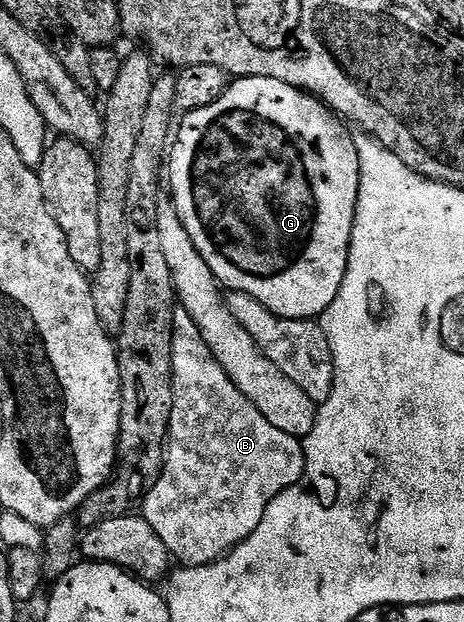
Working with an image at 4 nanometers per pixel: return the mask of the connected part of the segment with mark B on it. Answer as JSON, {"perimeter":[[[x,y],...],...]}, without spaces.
{"perimeter":[[[182,307],[176,308],[173,319],[171,357],[173,411],[167,453],[161,475],[146,490],[141,515],[180,566],[208,565],[257,531],[269,503],[303,478],[307,457],[300,438],[273,427],[237,391]]]}

